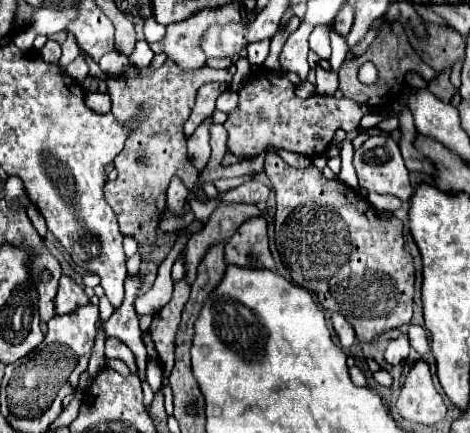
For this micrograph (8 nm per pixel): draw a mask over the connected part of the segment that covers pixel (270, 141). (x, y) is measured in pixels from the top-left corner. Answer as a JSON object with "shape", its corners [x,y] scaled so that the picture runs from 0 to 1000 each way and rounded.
{"shape":[[[551,164],[530,178],[530,187],[509,210],[509,247],[496,252],[474,284],[483,298],[483,339],[509,367],[538,367],[568,339],[598,339],[619,353],[649,363],[670,363],[691,353],[717,298],[755,303],[785,247],[760,242],[747,229],[713,229],[666,219],[657,229],[636,229],[628,219],[628,196],[598,169]]]}

